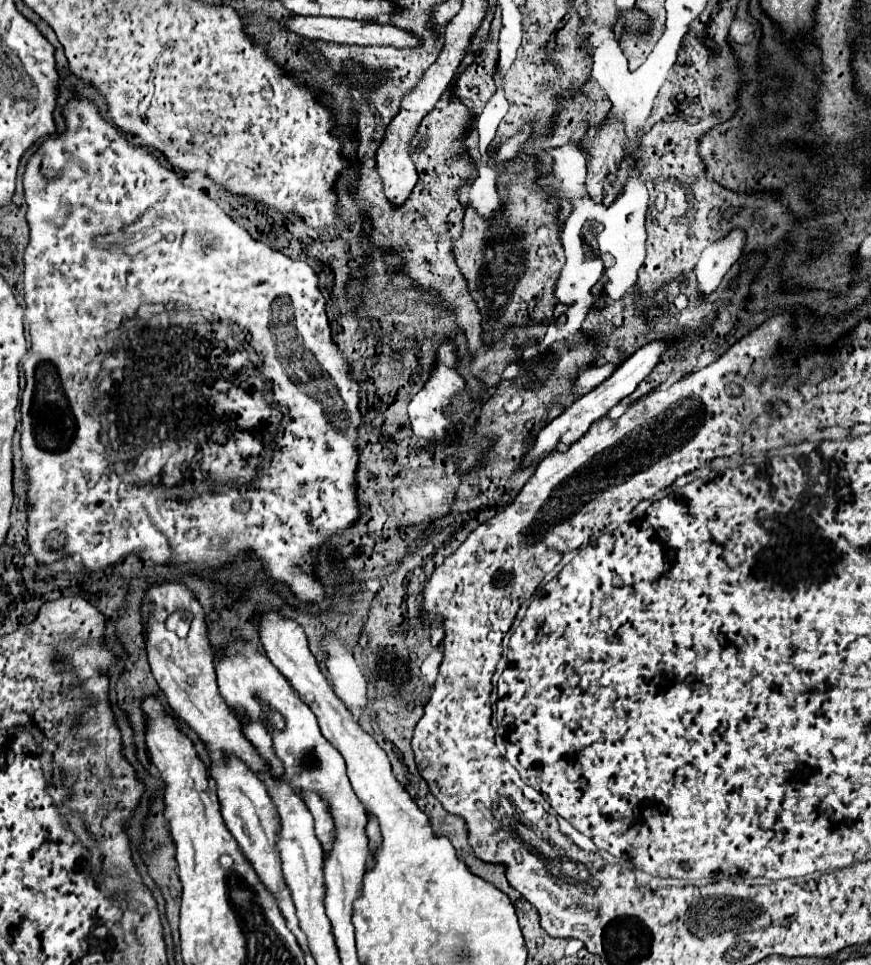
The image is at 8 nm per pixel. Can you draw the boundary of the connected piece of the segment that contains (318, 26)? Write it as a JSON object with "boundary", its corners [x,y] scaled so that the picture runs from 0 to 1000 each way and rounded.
{"boundary":[[[336,18],[330,22],[330,30],[339,32],[352,40],[405,45],[405,47],[449,47],[449,49],[476,49],[483,38],[474,32],[458,30],[454,26],[437,26],[433,22],[408,22],[408,20],[382,20],[382,18]]]}

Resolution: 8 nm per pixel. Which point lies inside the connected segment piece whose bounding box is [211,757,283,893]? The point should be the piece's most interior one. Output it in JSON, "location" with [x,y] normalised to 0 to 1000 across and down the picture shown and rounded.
{"location":[286,844]}

